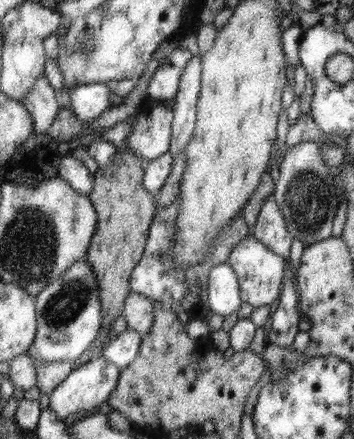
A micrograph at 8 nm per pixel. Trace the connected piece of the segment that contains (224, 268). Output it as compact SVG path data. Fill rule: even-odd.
M228 262L211 267L207 292L209 308L215 314L225 317L239 310L242 302L239 281Z

